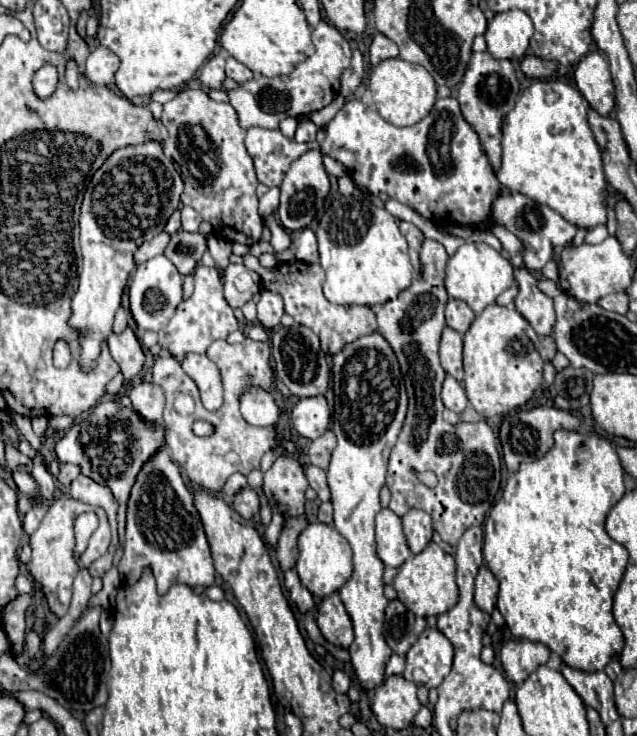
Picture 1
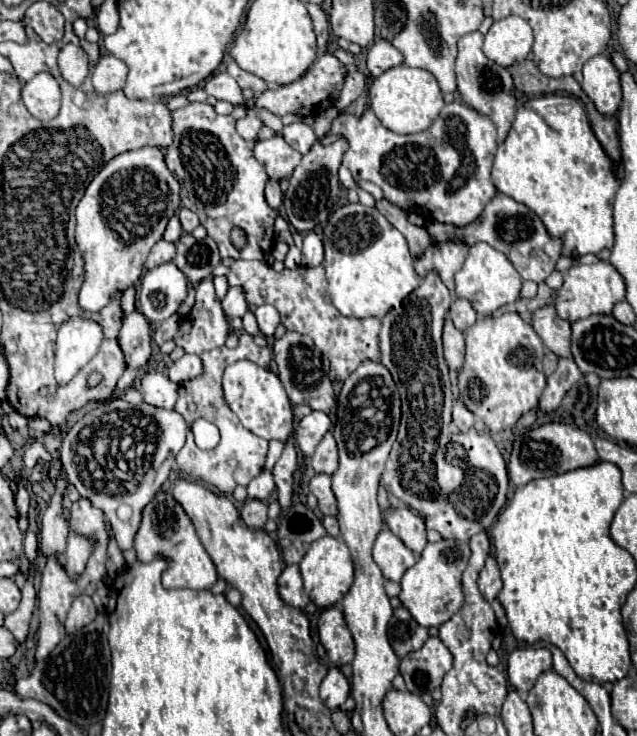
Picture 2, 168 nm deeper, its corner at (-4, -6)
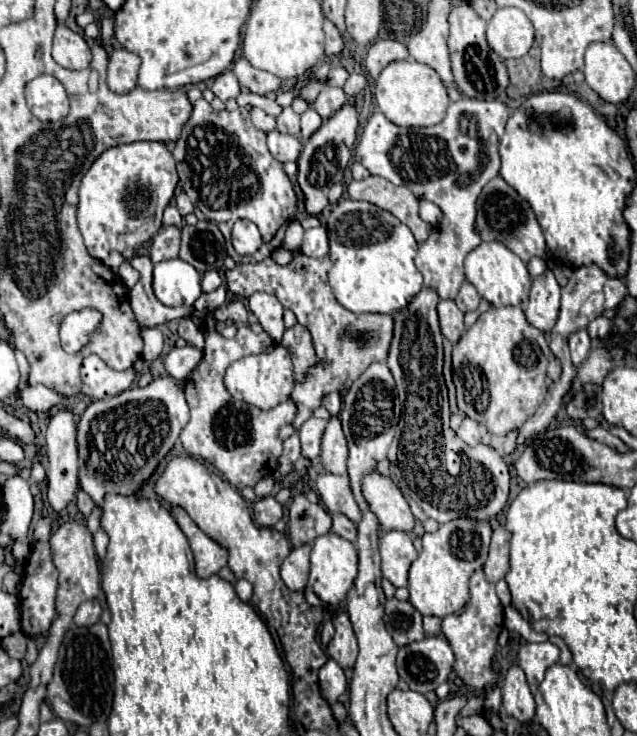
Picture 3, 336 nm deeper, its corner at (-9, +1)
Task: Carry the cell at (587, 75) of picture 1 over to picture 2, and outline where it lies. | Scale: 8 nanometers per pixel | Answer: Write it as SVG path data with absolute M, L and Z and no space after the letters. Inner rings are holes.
M607 55L591 57L583 65L581 89L595 103L601 115L615 115L621 105L619 73Z

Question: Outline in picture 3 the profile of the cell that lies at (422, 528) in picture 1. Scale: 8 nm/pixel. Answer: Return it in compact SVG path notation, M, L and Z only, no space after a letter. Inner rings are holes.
M372 470L362 476L362 496L372 514L376 514L378 522L386 530L402 530L410 532L414 526L414 516L404 500L400 488L378 470Z

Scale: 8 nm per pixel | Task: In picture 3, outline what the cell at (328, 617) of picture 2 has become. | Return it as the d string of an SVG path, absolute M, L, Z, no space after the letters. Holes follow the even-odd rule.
M342 612L334 616L334 626L336 626L336 634L326 648L328 656L334 658L342 668L352 668L358 656L358 644L348 614Z

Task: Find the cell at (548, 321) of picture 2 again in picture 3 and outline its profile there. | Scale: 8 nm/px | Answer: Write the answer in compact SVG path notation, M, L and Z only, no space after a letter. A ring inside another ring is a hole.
M580 330L580 332L572 334L570 340L568 340L568 346L570 346L570 354L572 354L572 364L580 366L584 362L584 358L588 356L588 352L590 352L590 336L588 336L588 332Z

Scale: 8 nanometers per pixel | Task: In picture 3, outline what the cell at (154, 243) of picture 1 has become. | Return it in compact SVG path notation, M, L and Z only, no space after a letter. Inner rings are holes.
M164 226L158 234L152 236L150 258L154 264L170 258L178 258L178 250L180 250L180 228Z

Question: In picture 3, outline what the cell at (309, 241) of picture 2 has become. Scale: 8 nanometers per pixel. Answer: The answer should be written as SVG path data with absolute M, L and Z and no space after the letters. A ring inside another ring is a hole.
M318 226L318 228L310 228L304 232L304 242L302 242L302 254L306 256L326 256L328 254L328 236L326 236L326 228Z

